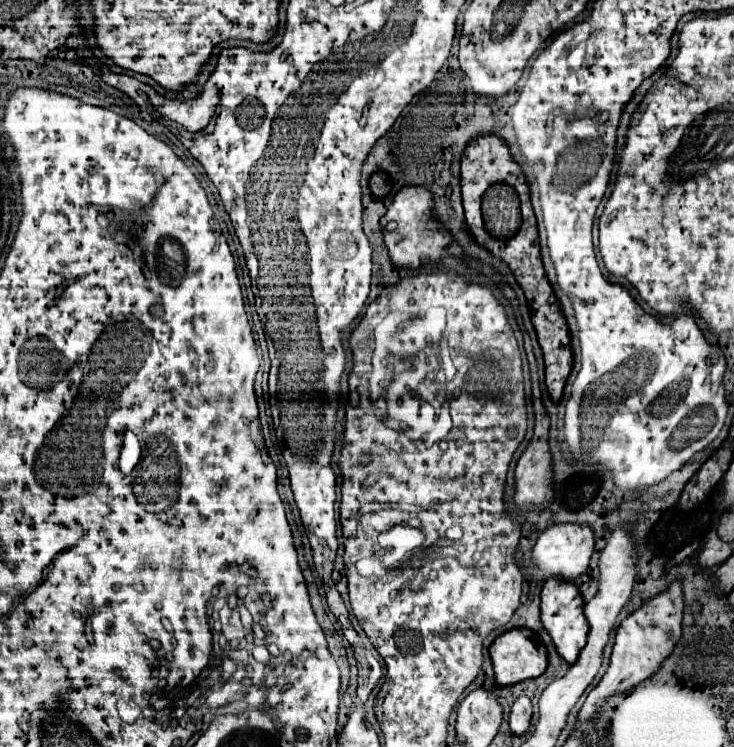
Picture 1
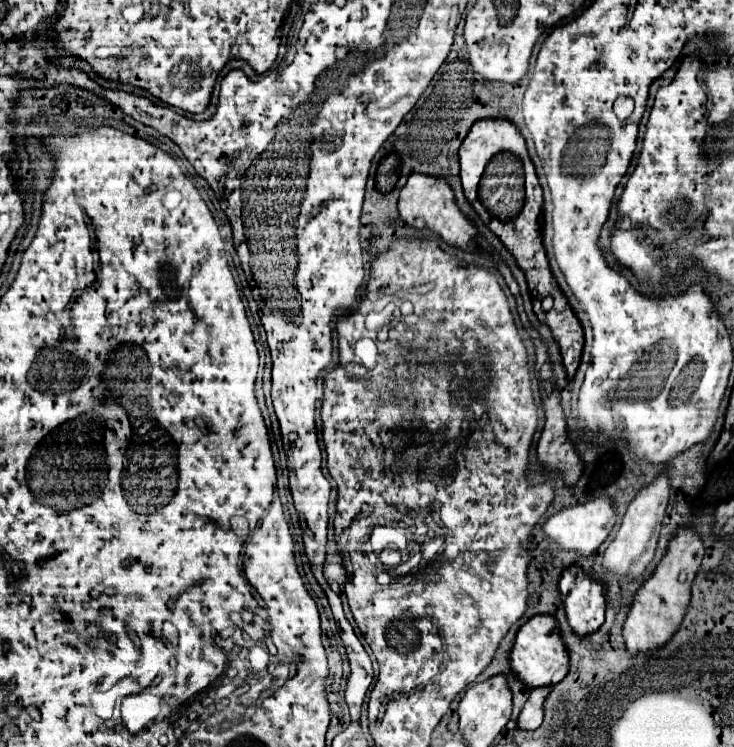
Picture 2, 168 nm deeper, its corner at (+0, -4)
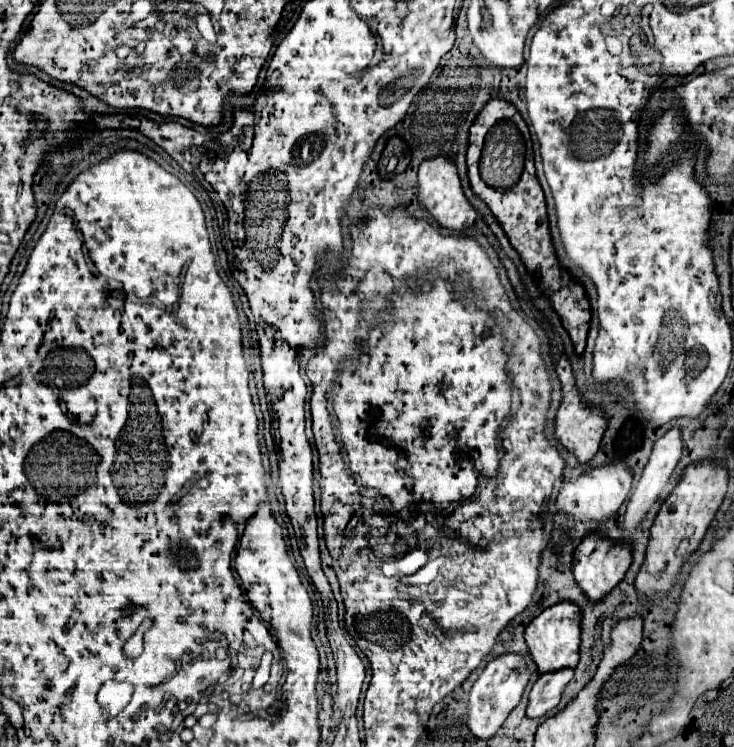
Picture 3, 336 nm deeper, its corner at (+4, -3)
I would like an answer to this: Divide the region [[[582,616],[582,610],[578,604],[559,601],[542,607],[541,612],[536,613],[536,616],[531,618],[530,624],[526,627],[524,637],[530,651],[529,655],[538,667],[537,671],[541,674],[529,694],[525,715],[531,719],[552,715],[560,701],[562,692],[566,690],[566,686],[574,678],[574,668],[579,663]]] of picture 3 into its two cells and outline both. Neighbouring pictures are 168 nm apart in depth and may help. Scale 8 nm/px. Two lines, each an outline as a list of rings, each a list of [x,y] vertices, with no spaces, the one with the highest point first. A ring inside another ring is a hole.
[[[559,601],[542,607],[541,612],[536,613],[536,616],[531,618],[524,637],[530,651],[529,655],[538,667],[539,674],[550,673],[565,667],[576,668],[578,666],[582,616],[582,610],[578,604],[570,601]]]
[[[565,667],[550,673],[542,673],[529,694],[525,715],[531,719],[545,718],[554,713],[562,692],[574,678],[574,668]]]

